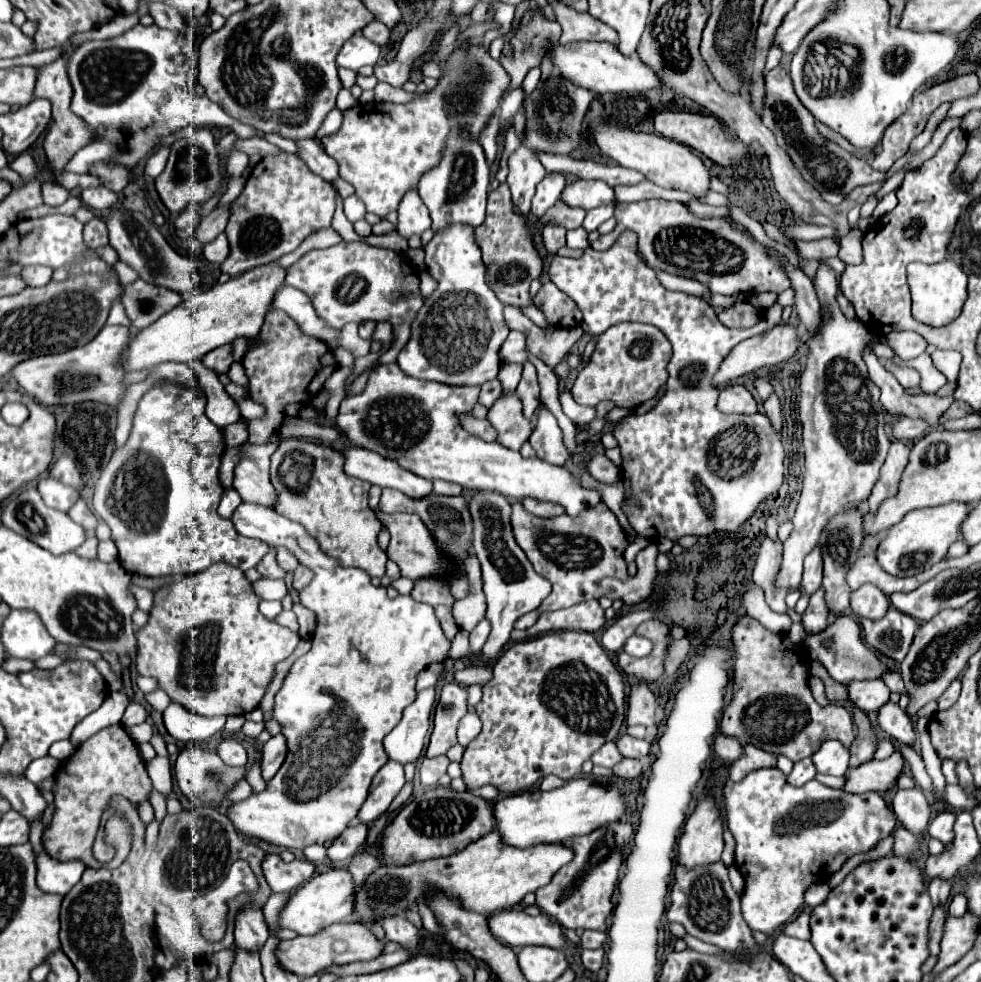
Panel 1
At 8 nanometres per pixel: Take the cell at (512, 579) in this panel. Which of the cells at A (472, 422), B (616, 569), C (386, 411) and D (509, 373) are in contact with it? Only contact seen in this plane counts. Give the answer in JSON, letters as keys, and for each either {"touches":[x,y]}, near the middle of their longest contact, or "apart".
{"A":"apart","B":{"touches":[525,553]},"C":{"touches":[496,492]},"D":"apart"}

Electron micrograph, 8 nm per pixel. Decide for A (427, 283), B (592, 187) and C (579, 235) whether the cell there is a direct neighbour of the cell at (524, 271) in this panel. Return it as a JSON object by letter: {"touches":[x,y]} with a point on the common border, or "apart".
{"A":"apart","B":"apart","C":"apart"}

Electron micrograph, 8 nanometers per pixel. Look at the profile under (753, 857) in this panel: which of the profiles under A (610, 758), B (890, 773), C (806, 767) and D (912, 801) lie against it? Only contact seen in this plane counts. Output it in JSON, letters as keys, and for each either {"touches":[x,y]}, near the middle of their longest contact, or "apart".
{"A":"apart","B":{"touches":[861,792]},"C":{"touches":[796,785]},"D":{"touches":[893,811]}}

